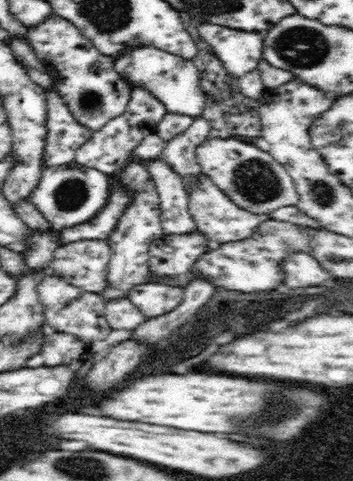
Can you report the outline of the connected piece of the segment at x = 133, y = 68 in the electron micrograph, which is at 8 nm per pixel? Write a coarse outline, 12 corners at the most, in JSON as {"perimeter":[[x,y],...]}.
{"perimeter":[[152,45],[113,60],[167,112],[201,116],[197,60]]}

